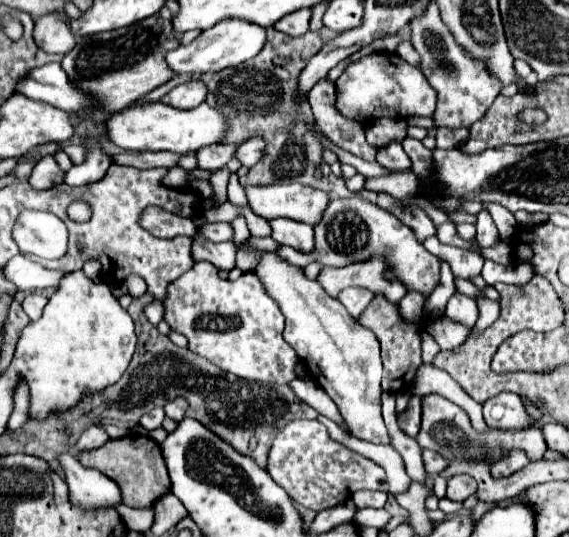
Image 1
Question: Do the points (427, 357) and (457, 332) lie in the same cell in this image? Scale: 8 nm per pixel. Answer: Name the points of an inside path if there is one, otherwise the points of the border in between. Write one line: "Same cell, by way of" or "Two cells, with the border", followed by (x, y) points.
Two cells, with the border (426, 328), (427, 331), (434, 337), (435, 341), (437, 341), (439, 347), (441, 347), (441, 350)

